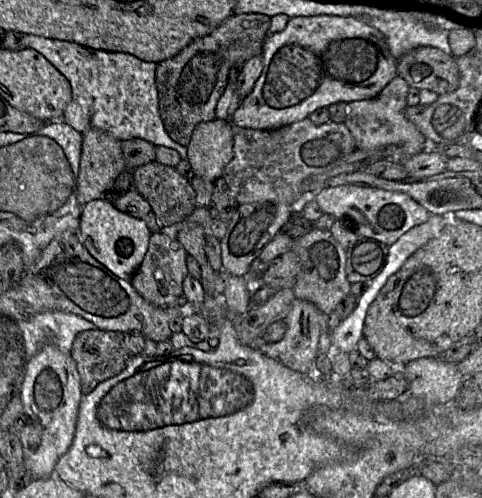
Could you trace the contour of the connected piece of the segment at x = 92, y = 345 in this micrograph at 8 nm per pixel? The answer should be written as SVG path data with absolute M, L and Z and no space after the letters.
M98 329L78 333L73 340L70 355L77 366L82 395L89 394L101 382L120 374L131 358L125 349L123 333Z

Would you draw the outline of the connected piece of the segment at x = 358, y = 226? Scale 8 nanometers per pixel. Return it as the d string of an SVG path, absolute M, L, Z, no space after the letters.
M357 185L326 186L316 192L316 202L324 213L333 215L345 223L355 222L355 233L361 238L394 244L404 233L426 222L430 213L409 195L378 188Z

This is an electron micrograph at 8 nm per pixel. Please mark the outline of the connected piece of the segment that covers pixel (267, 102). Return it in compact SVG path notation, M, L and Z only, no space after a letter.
M316 15L316 16L298 16L298 17L292 17L289 19L286 27L278 33L275 33L273 35L269 35L269 30L268 30L268 37L266 38L263 48L262 48L262 59L263 59L263 70L261 72L260 77L258 78L258 80L256 81L253 90L251 91L251 93L249 95L247 95L244 99L241 100L240 105L238 106L238 108L235 110L235 112L233 113L233 115L230 118L230 123L236 126L240 126L240 127L245 127L245 128L252 128L252 129L260 129L260 130L271 130L271 129L278 129L284 126L288 126L292 123L301 121L305 118L309 118L309 115L314 112L315 110L317 110L318 108L321 107L328 107L329 105L336 103L336 102L352 102L352 101L357 101L357 100L366 100L366 99L371 99L376 97L384 88L385 86L397 76L397 60L392 56L392 54L390 53L389 49L388 49L388 45L386 42L386 39L384 37L384 35L375 27L372 27L354 17L350 17L350 16L337 16L337 15Z

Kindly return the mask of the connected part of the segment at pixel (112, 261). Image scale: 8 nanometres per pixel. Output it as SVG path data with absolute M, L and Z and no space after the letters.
M93 199L82 206L79 236L87 251L116 276L130 280L140 265L149 244L151 232L146 223L118 209L105 199Z

